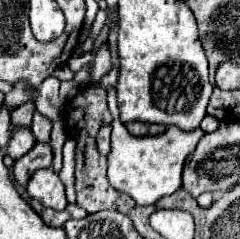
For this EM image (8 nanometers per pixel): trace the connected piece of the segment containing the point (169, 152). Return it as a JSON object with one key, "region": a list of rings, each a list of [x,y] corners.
{"region":[[[107,91],[109,111],[113,115],[113,135],[111,135],[111,151],[107,155],[107,177],[112,187],[123,191],[135,199],[139,205],[151,205],[157,199],[175,193],[181,187],[181,171],[187,155],[197,147],[199,139],[205,135],[203,129],[195,131],[181,131],[177,127],[169,127],[161,135],[147,135],[147,137],[133,137],[129,135],[127,127],[119,119],[115,91]]]}

